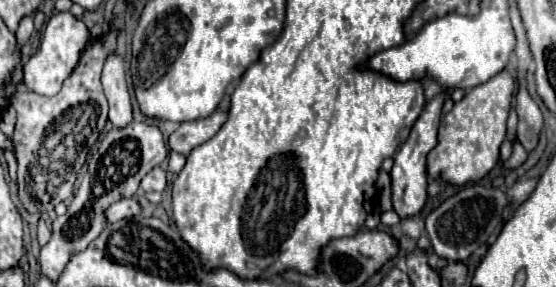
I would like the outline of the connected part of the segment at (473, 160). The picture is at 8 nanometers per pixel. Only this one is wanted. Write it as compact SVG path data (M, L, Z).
M506 69L490 81L470 89L440 123L438 143L426 157L428 177L448 185L466 185L470 181L480 181L490 173L498 163L500 145L506 137L506 119L514 91L516 81Z

